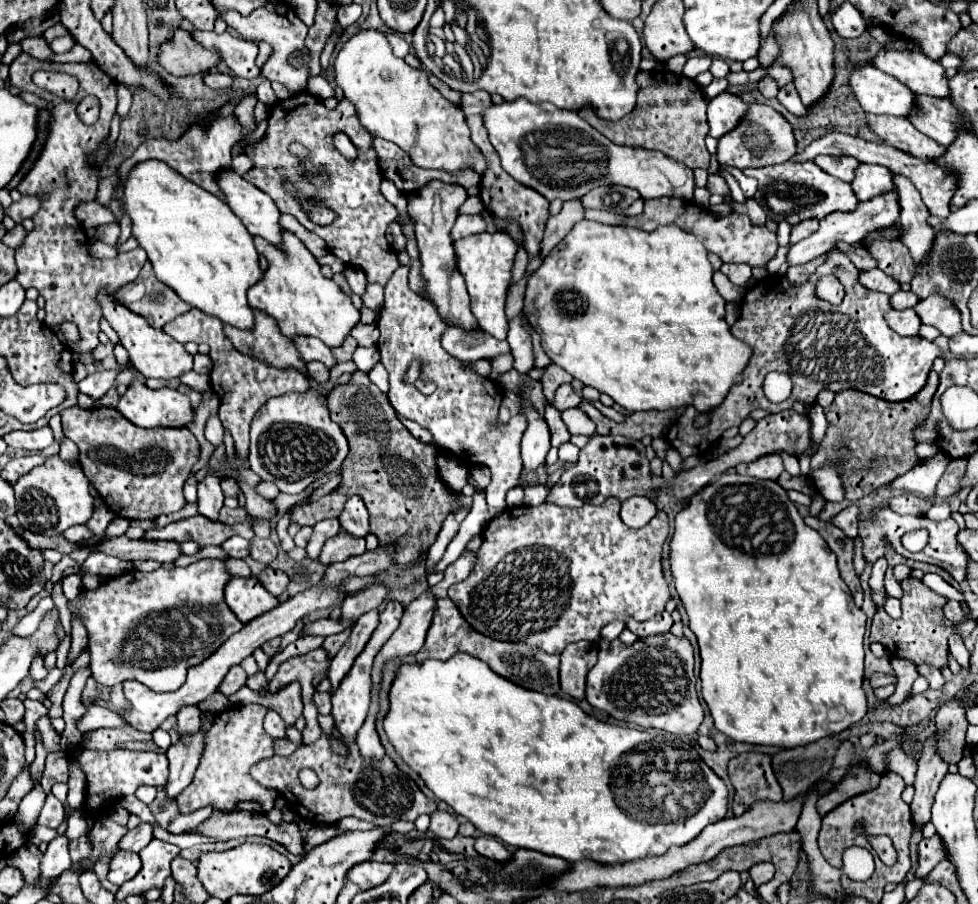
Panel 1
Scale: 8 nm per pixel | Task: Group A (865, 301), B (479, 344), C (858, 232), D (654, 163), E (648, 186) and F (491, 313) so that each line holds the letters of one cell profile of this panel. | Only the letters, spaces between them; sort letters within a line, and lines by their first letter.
A
B
C
D E
F

